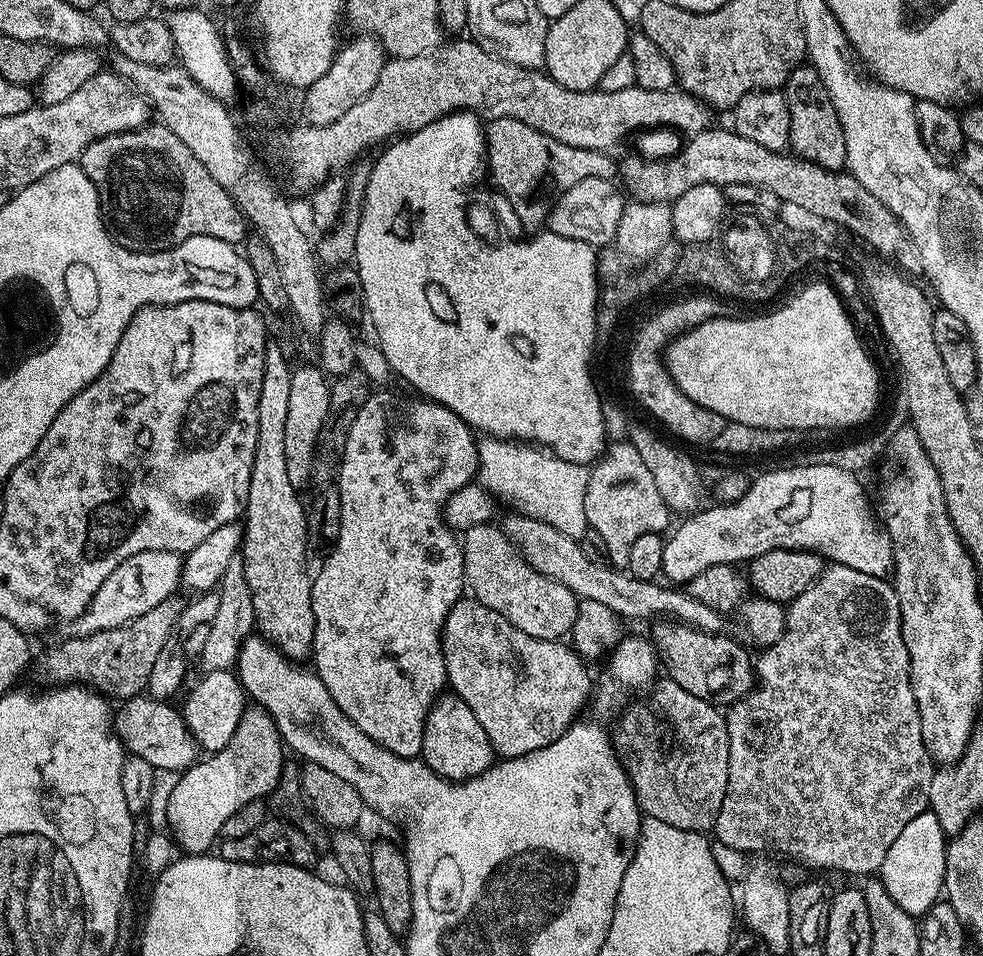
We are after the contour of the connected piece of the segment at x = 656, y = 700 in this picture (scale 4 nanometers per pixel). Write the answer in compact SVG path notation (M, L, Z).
M660 678L650 691L636 700L620 716L616 729L611 729L612 747L626 770L641 813L659 818L678 830L711 833L728 793L728 721L717 705L682 690L673 680Z

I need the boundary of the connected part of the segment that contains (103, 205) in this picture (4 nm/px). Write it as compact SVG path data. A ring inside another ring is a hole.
M149 122L142 128L98 138L98 142L90 142L90 146L82 150L78 163L86 178L94 182L94 190L98 190L100 214L109 232L118 243L130 250L161 252L186 242L186 238L191 236L209 236L237 246L245 243L246 221L238 205L232 201L231 194L210 178L210 170L194 158L194 150L190 150L190 146L186 146L174 130L162 123Z

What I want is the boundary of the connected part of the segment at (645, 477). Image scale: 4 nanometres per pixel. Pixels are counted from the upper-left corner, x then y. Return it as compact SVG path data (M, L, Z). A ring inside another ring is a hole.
M627 442L609 443L604 455L591 465L586 482L586 522L602 537L607 563L615 569L627 569L633 543L642 534L663 533L669 527L668 516L670 509L662 502L662 494L658 494L654 477L638 450Z

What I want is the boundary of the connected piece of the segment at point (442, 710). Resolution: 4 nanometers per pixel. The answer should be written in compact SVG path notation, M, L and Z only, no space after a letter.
M444 694L432 705L422 734L422 759L443 780L457 782L480 776L492 767L494 753L490 738L486 738L486 730L482 730L478 718L474 718L474 710L470 710L460 696Z

